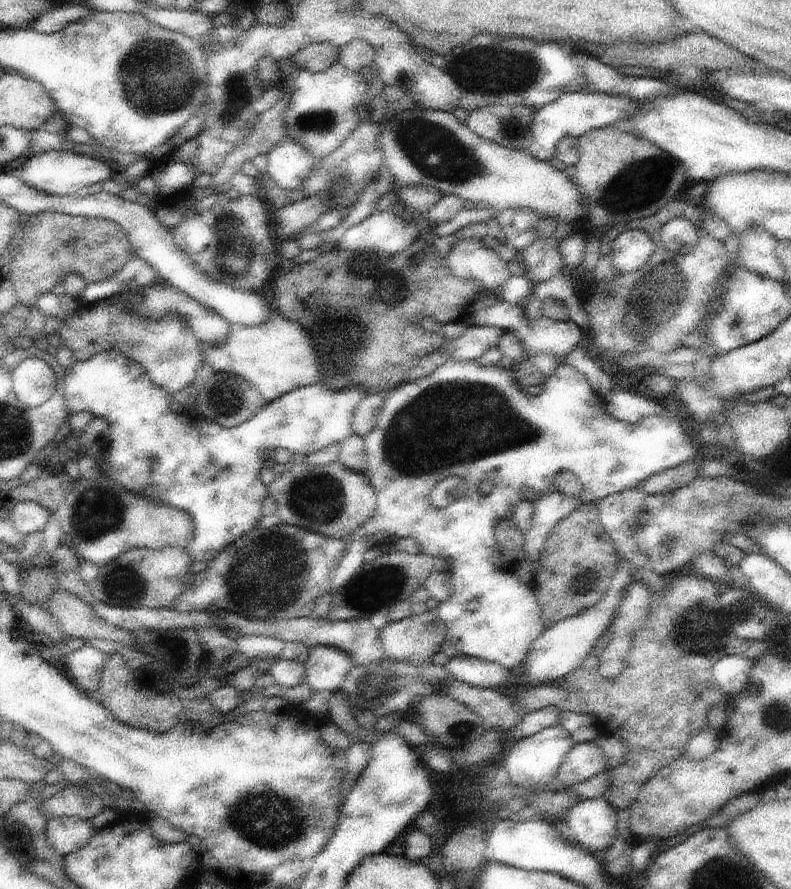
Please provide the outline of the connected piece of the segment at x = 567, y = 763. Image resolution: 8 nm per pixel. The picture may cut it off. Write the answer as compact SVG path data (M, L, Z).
M593 741L575 745L558 770L557 778L566 785L590 781L608 768L607 758Z

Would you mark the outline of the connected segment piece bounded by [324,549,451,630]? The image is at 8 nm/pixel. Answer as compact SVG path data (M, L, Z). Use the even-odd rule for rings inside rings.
M392 549L375 562L365 563L352 579L332 597L332 609L325 615L330 621L365 619L377 630L386 622L387 615L400 603L411 599L413 593L435 572L450 572L451 560L426 554L409 554Z

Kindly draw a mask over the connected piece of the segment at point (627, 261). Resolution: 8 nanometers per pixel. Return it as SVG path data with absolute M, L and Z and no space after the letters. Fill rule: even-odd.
M629 229L614 240L611 247L611 258L617 274L623 276L642 268L648 263L654 252L654 242L645 231Z

